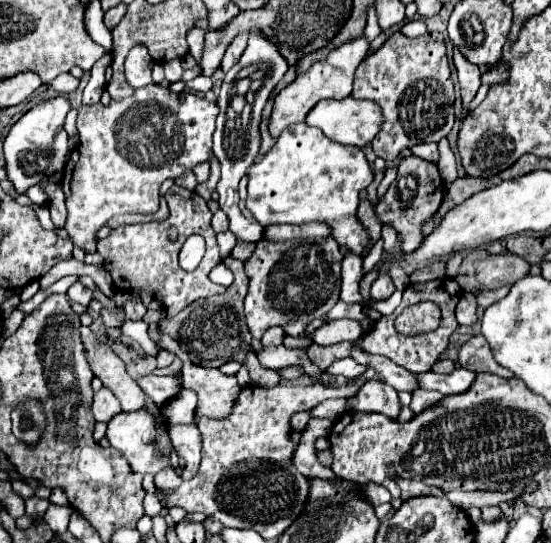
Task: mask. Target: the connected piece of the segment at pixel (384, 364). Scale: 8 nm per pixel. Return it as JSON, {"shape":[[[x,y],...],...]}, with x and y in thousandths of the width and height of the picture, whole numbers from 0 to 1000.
{"shape":[[[642,641],[642,645],[639,645],[639,659],[642,659],[646,667],[653,667],[653,670],[664,670],[664,674],[672,674],[672,678],[682,678],[682,685],[686,685],[690,692],[697,692],[701,707],[708,707],[708,711],[711,711],[715,718],[722,718],[722,722],[730,722],[730,718],[748,722],[751,715],[762,715],[751,689],[744,689],[740,681],[730,681],[730,674],[708,667],[704,659],[686,659],[686,656],[664,652],[664,648],[657,648],[653,641]]]}

